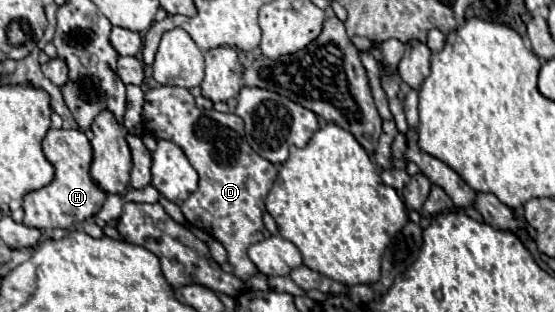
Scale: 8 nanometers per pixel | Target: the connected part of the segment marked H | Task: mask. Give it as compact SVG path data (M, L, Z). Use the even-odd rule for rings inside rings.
M49 129L43 139L43 153L55 167L55 177L49 185L29 191L23 197L23 223L37 229L69 229L71 225L93 217L103 207L107 195L89 177L93 149L85 133L79 129Z

